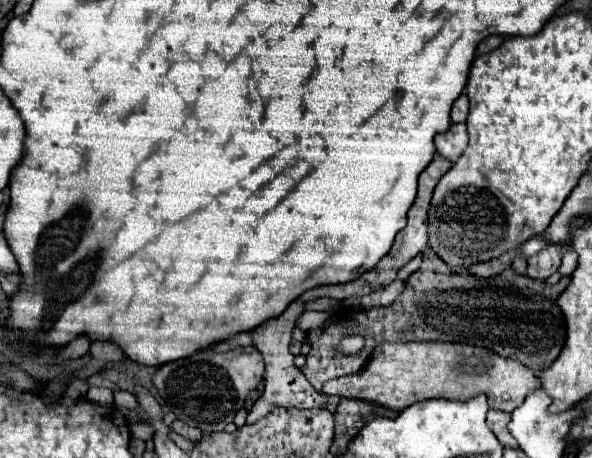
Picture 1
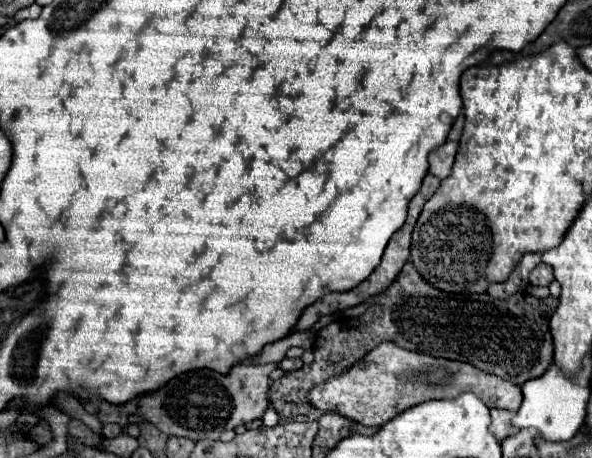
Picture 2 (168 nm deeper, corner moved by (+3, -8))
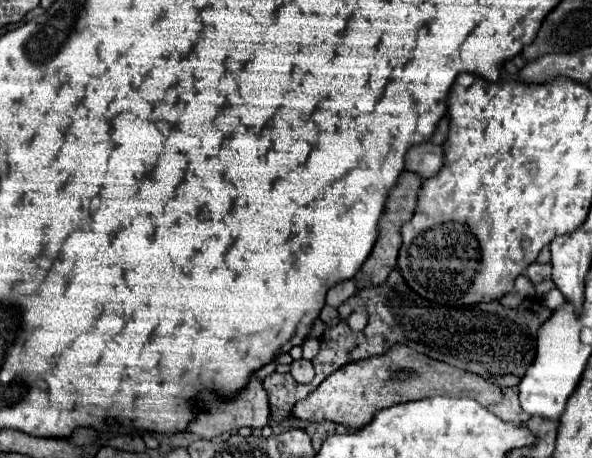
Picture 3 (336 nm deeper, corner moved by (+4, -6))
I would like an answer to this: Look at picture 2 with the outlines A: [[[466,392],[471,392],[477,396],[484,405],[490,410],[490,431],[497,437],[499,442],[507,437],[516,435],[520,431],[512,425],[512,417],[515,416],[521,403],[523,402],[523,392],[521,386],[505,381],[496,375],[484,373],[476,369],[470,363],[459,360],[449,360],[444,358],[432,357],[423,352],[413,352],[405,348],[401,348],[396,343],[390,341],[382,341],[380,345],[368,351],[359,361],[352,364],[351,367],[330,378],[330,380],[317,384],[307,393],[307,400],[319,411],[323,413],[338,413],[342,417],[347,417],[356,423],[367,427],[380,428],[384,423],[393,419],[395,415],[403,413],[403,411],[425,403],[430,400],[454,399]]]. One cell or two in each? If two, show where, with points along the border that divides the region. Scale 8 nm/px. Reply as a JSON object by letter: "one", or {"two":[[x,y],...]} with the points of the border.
{"A":{"two":[[489,409],[498,407],[516,411]]}}

